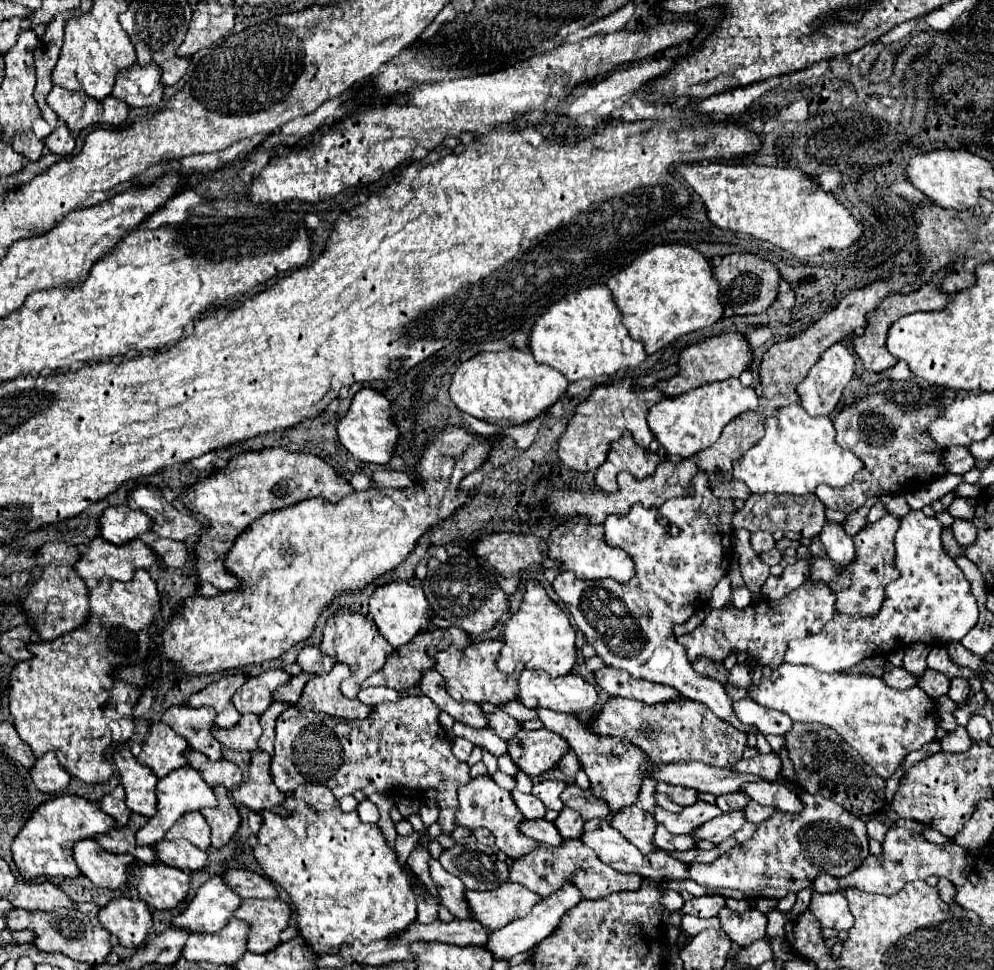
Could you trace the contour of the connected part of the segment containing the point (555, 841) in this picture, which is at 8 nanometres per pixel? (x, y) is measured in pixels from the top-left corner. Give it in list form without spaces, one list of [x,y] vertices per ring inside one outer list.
[[[536,819],[536,821],[522,821],[520,823],[520,833],[524,833],[526,837],[536,839],[538,843],[546,843],[546,845],[560,845],[562,837],[556,831],[554,823],[546,821],[546,819]]]

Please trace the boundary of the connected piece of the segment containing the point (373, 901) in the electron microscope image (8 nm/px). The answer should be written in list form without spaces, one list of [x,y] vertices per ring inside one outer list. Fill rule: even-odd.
[[[300,785],[296,793],[286,797],[282,807],[290,811],[288,817],[280,817],[276,811],[268,809],[260,813],[262,827],[252,851],[262,871],[290,895],[296,909],[298,933],[312,945],[312,949],[316,949],[316,953],[336,953],[344,941],[352,939],[362,943],[386,939],[392,933],[404,931],[416,919],[410,869],[400,867],[394,849],[386,845],[376,825],[362,823],[356,811],[342,813],[332,791],[324,785]]]

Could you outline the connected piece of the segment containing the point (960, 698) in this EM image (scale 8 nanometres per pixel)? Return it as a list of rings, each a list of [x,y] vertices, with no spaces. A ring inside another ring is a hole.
[[[952,677],[950,679],[950,691],[948,691],[948,697],[954,701],[954,703],[964,703],[968,699],[968,693],[970,693],[970,687],[968,687],[968,679],[964,677]]]

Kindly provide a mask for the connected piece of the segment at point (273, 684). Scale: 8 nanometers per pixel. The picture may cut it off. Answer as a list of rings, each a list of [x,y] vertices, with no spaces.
[[[282,669],[264,671],[258,677],[246,679],[246,683],[232,695],[232,703],[242,715],[244,713],[262,715],[272,703],[272,691],[276,691],[280,685],[286,685],[288,679],[290,675]]]

